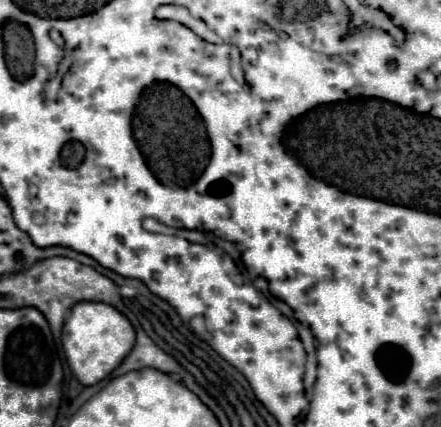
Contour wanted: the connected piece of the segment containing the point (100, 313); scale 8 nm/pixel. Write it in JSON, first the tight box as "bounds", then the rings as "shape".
{"bounds":[61,302,135,386],"shape":[[[81,302],[71,308],[71,314],[63,326],[61,344],[67,364],[75,374],[75,378],[83,386],[93,386],[101,382],[105,376],[109,376],[129,354],[129,350],[135,344],[135,330],[131,322],[123,314],[119,314],[113,306],[97,302]]]}

